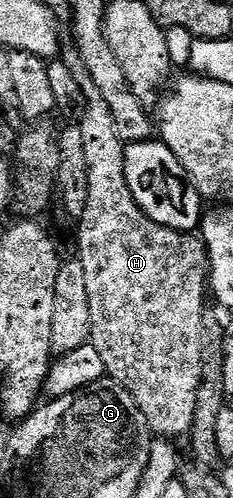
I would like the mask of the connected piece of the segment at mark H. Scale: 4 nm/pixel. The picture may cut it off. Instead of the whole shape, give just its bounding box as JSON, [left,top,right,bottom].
[72,65,210,437]

